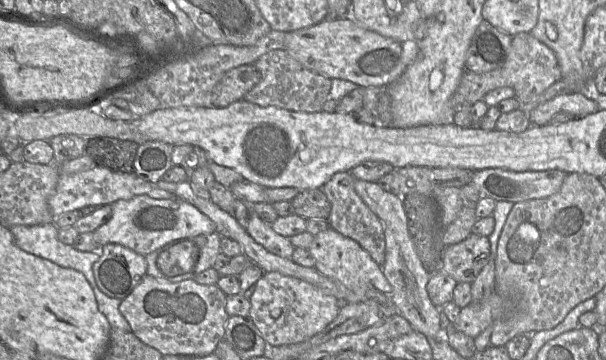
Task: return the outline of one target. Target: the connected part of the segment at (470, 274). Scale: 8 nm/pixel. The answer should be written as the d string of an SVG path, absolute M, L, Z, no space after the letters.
M470 234L460 243L445 248L442 271L456 282L472 283L487 264L489 255L488 236Z

